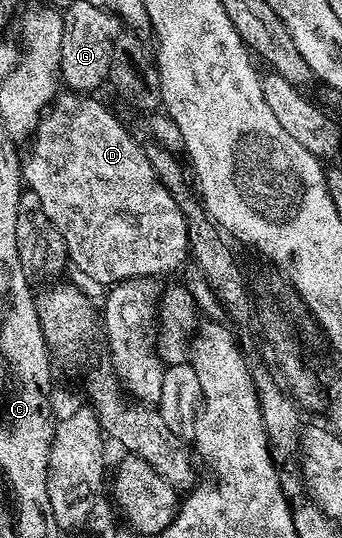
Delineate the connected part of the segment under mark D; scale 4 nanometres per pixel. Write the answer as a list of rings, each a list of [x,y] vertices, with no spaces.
[[[70,90],[62,91],[56,95],[54,103],[39,120],[35,130],[32,141],[34,143],[33,151],[30,152],[28,160],[26,157],[23,164],[24,183],[30,191],[35,192],[41,199],[41,206],[44,207],[45,214],[48,215],[50,222],[57,227],[57,230],[65,239],[70,263],[93,278],[100,286],[110,286],[125,279],[159,278],[159,275],[169,274],[181,267],[184,260],[186,262],[189,256],[188,226],[187,220],[184,218],[182,205],[178,204],[175,196],[165,189],[164,183],[161,182],[156,171],[153,170],[152,163],[149,162],[146,149],[141,144],[139,146],[120,120],[95,98],[97,97],[74,93]]]

